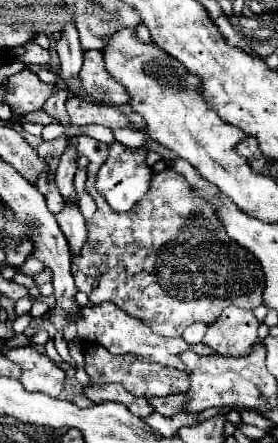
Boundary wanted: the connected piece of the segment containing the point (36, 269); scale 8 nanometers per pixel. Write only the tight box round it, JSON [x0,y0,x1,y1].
[19,256,45,276]

